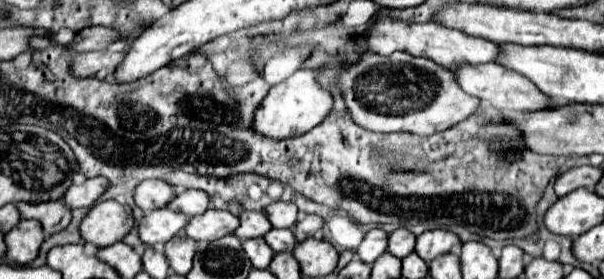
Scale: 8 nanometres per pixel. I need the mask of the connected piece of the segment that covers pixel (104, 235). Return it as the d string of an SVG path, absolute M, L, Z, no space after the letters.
M106 200L96 204L88 212L88 216L84 218L80 226L80 232L84 234L86 242L92 242L98 248L104 248L104 246L120 242L132 228L134 228L132 208L128 214L126 204Z

